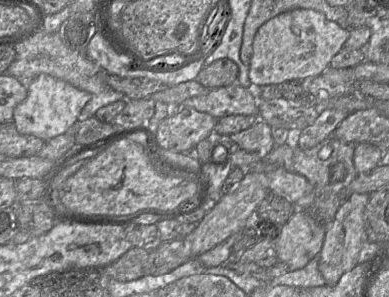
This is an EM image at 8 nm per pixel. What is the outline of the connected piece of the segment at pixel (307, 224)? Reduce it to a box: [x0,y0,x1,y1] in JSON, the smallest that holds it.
[274,209,326,271]

